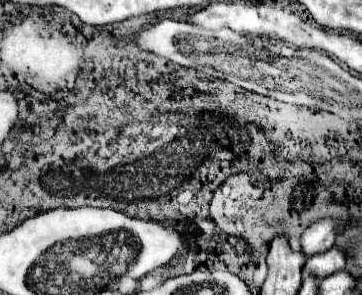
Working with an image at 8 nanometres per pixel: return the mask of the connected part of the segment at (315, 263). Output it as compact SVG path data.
M333 247L325 253L307 257L303 271L313 273L313 277L317 277L317 279L323 279L323 277L329 277L329 275L341 271L343 267L345 267L345 253L337 247Z

